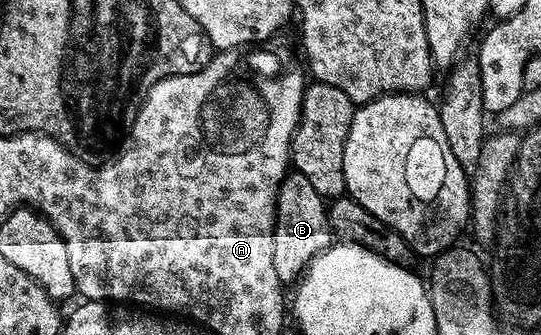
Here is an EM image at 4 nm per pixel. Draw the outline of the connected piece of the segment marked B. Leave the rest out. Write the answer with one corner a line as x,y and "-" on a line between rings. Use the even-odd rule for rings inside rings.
297,173
287,174
285,181
278,186
272,237
272,265
276,265
278,282
283,285
293,284
311,261
331,243
330,216
324,197
312,189
308,177

